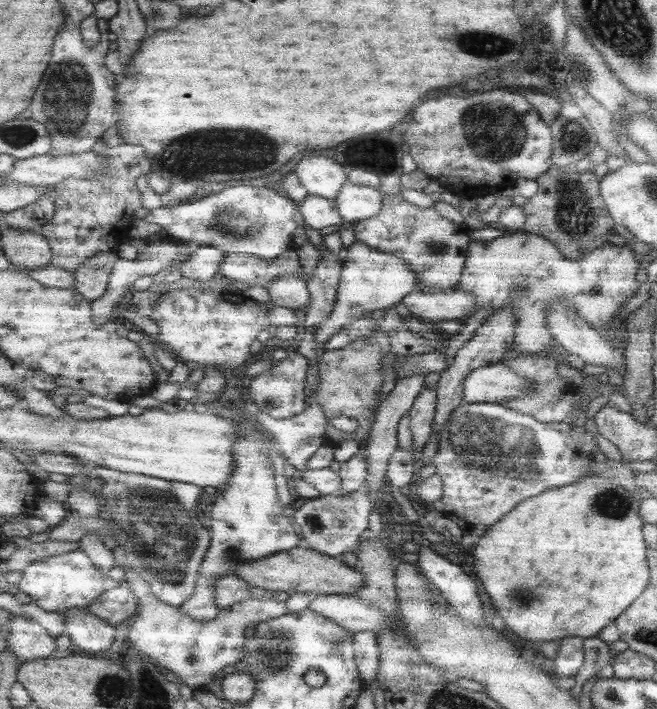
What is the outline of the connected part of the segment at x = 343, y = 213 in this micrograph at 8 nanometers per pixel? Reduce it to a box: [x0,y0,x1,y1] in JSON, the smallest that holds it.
[334,182,383,222]

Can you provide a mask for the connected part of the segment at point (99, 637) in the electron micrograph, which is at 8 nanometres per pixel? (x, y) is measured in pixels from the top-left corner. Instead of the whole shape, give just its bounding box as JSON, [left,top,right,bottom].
[66,608,116,654]

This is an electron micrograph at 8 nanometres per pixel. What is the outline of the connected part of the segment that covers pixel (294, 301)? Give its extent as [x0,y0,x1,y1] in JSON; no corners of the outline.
[268,274,312,312]

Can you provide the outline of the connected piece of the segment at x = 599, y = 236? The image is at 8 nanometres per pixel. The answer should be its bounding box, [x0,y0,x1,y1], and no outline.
[522,162,616,260]

